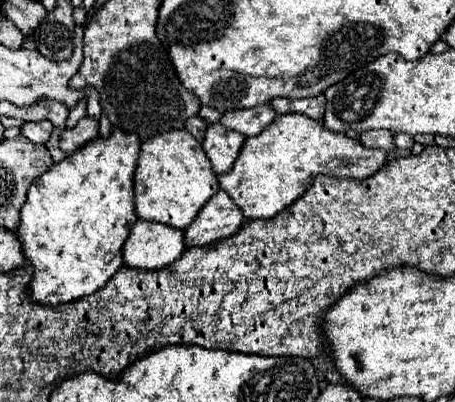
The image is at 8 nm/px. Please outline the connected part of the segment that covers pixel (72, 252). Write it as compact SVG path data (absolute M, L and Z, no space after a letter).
M113 129L109 139L93 139L83 149L55 163L27 191L17 239L33 267L27 295L35 303L63 305L93 295L123 265L123 243L137 221L133 173L139 137Z

